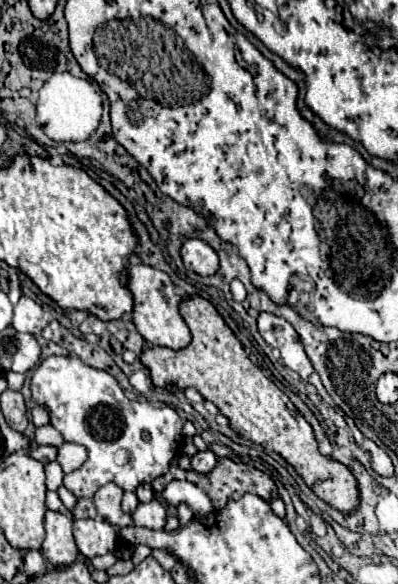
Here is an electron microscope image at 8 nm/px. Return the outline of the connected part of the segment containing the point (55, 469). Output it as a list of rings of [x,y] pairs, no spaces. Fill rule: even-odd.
[[[47,462],[45,464],[45,472],[47,472],[47,490],[57,490],[63,484],[63,470],[59,462]]]

